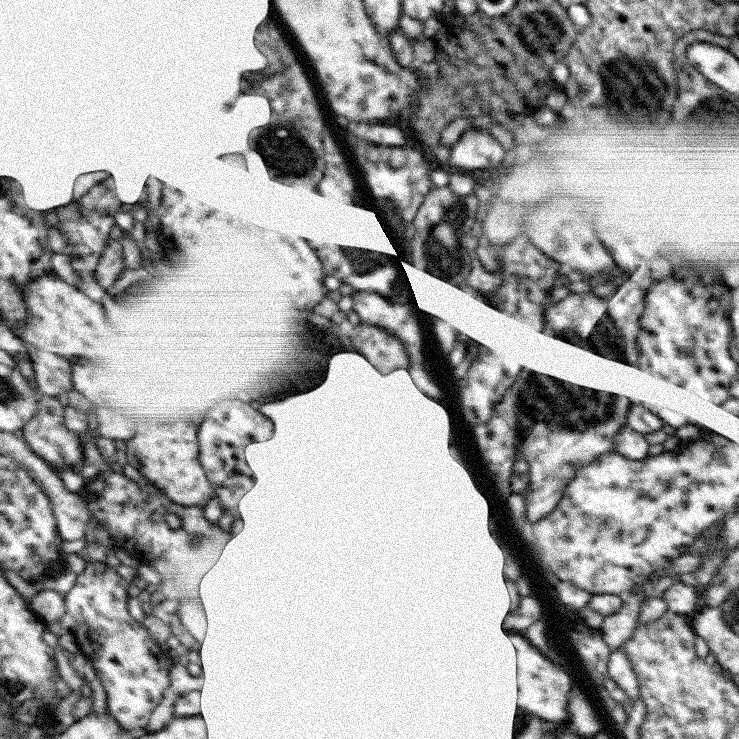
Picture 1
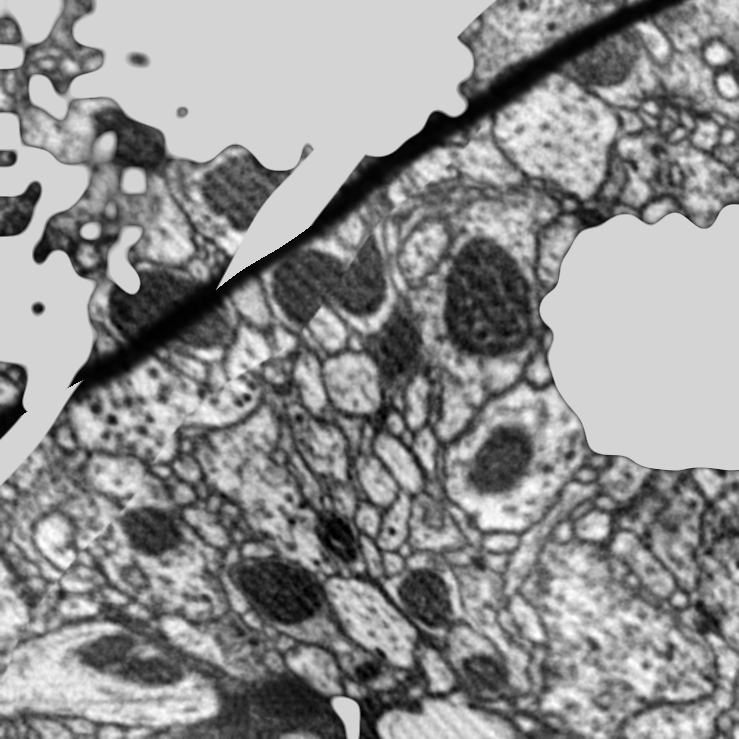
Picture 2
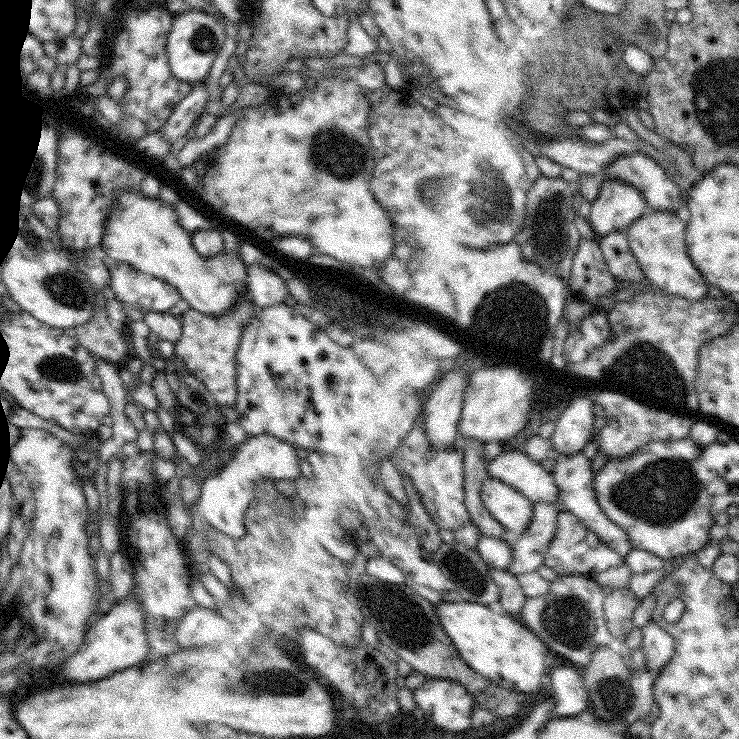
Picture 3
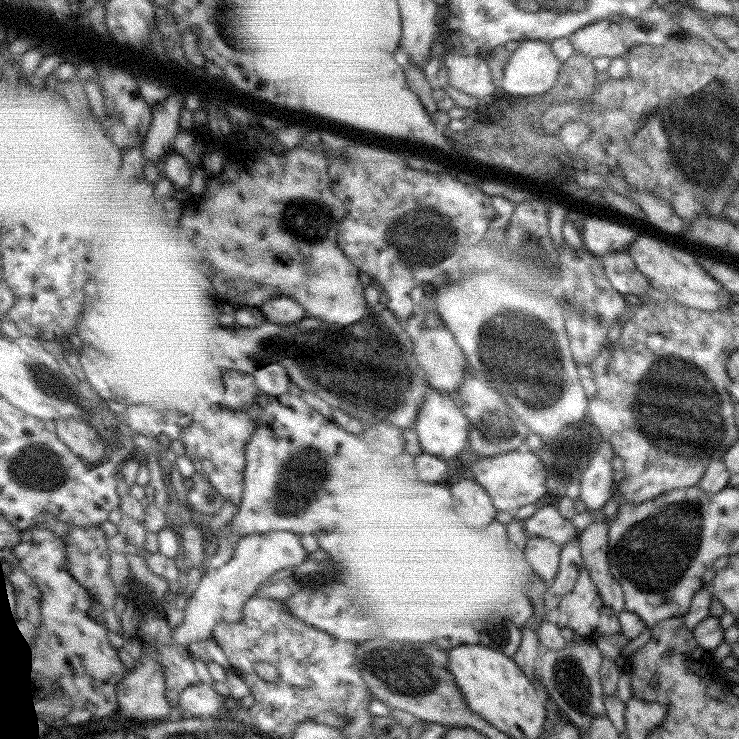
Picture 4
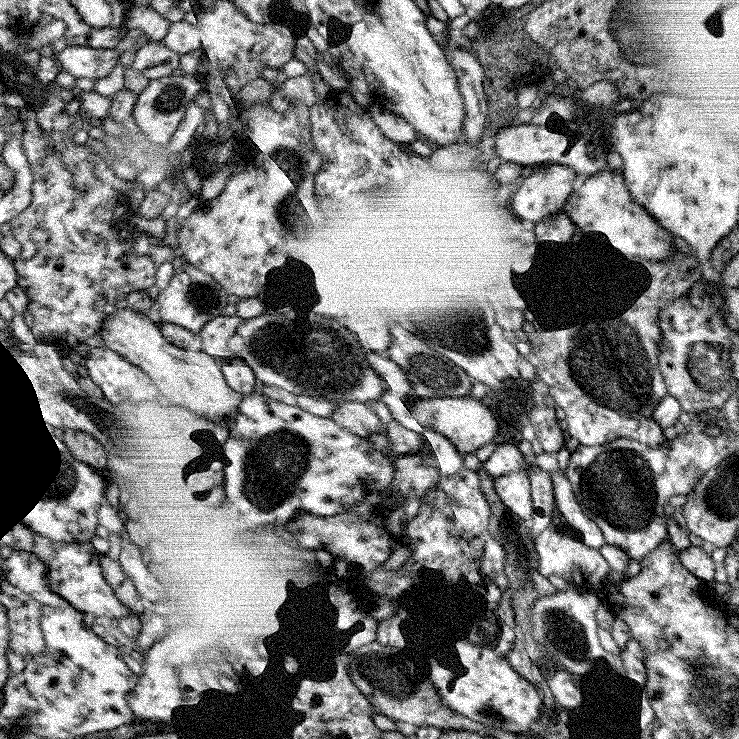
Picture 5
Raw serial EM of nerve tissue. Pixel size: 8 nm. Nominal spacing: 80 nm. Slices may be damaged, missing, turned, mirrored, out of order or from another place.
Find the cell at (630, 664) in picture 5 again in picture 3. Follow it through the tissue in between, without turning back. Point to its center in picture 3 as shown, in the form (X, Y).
(658, 647)

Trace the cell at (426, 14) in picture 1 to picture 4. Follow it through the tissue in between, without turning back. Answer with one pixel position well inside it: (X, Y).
(467, 75)

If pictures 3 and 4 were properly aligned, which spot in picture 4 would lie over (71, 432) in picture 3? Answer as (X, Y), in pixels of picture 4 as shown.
(74, 531)

